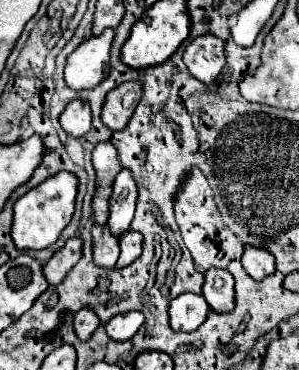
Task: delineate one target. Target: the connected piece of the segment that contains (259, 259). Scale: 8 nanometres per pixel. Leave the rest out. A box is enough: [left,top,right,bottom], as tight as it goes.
[243,246,275,280]

